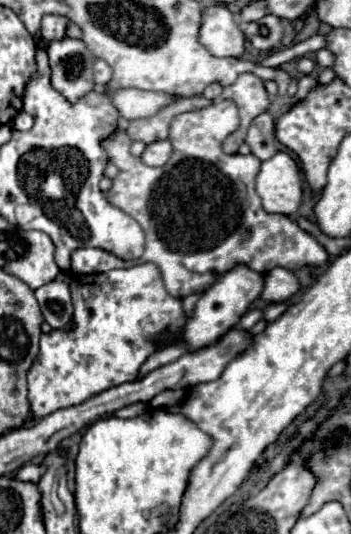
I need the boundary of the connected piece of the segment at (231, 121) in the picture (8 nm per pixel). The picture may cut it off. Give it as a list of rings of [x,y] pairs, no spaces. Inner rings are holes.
[[[220,101],[206,109],[182,113],[170,125],[170,141],[172,141],[172,157],[162,167],[144,165],[140,157],[130,153],[132,139],[124,129],[116,129],[114,135],[102,139],[102,147],[108,153],[108,159],[120,169],[106,197],[112,205],[134,217],[146,235],[144,255],[136,261],[120,261],[118,257],[100,251],[100,249],[78,249],[72,255],[72,273],[74,275],[94,275],[106,273],[112,269],[134,267],[140,263],[156,263],[160,265],[160,273],[164,283],[168,285],[168,293],[184,299],[194,293],[208,291],[226,271],[232,271],[238,265],[246,265],[252,271],[268,273],[274,267],[284,267],[288,271],[298,271],[304,265],[322,265],[328,261],[326,249],[306,231],[302,231],[294,219],[278,213],[268,213],[260,205],[260,197],[254,191],[254,179],[260,171],[260,159],[254,155],[226,155],[222,151],[224,139],[238,129],[240,117],[238,107],[232,101]],[[250,229],[246,237],[244,231]]]

